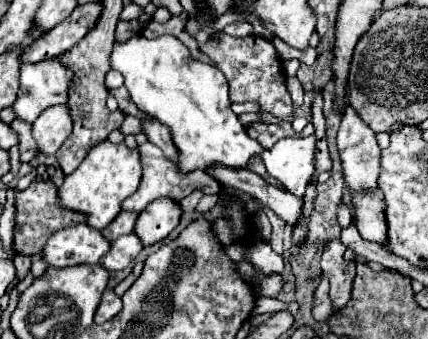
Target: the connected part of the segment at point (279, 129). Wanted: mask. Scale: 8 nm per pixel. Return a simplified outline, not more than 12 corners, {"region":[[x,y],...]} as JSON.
{"region":[[253,122],[247,134],[263,148],[281,138],[313,134],[313,126],[303,134],[293,132],[289,122]]}

